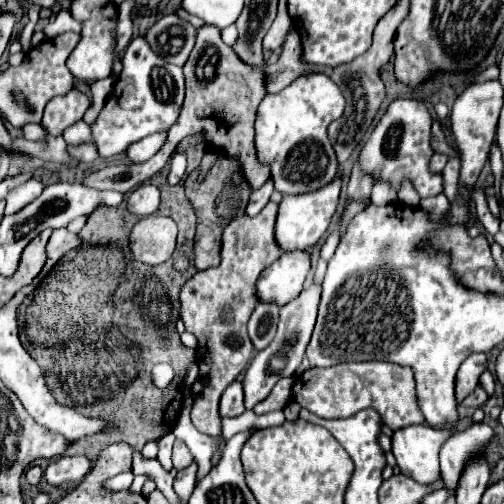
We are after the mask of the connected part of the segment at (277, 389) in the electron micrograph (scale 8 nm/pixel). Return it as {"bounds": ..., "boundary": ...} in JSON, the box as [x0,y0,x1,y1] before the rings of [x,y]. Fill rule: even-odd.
{"bounds":[254,376,294,414],"boundary":[[[288,376],[288,378],[280,378],[276,382],[276,386],[272,388],[272,392],[268,394],[266,400],[262,400],[254,412],[256,414],[266,414],[266,412],[272,412],[272,410],[284,410],[284,406],[292,400],[292,386],[294,386],[294,378]]]}

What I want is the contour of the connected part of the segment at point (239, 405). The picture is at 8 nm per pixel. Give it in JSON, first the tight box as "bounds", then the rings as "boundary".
{"bounds":[220,380,244,416],"boundary":[[[234,380],[220,398],[220,416],[240,416],[244,412],[244,394],[242,382]]]}

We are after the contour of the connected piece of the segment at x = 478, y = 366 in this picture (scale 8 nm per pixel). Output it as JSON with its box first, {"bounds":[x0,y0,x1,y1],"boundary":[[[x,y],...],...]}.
{"bounds":[456,354,486,402],"boundary":[[[472,354],[462,362],[462,366],[456,374],[456,398],[458,398],[458,402],[462,402],[468,394],[474,392],[474,388],[478,386],[478,378],[484,370],[486,370],[486,356],[484,354]]]}

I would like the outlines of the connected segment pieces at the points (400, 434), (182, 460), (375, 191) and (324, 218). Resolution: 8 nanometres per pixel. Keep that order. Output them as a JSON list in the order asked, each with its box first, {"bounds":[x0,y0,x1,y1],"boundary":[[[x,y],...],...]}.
[{"bounds":[392,424,450,484],"boundary":[[[424,424],[396,430],[392,434],[392,454],[400,466],[400,472],[418,480],[420,484],[434,482],[440,474],[440,444],[450,434],[450,430],[436,430]]]},{"bounds":[172,440,192,470],"boundary":[[[176,440],[176,442],[174,442],[172,462],[174,462],[174,468],[176,468],[176,470],[182,470],[182,468],[186,468],[186,466],[192,462],[190,450],[188,450],[188,446],[186,446],[182,440]]]},{"bounds":[370,182,398,206],"boundary":[[[380,182],[380,186],[374,186],[374,188],[372,188],[372,198],[370,198],[370,202],[372,202],[374,206],[388,206],[388,204],[398,202],[398,198],[396,198],[396,192],[394,192],[394,190],[390,190],[384,182]]]},{"bounds":[276,176,342,250],"boundary":[[[336,176],[332,184],[326,184],[324,188],[318,188],[316,192],[306,192],[304,196],[284,196],[282,198],[278,218],[276,218],[276,242],[280,244],[282,250],[306,250],[324,236],[338,208],[340,184],[342,184],[342,178]]]}]

